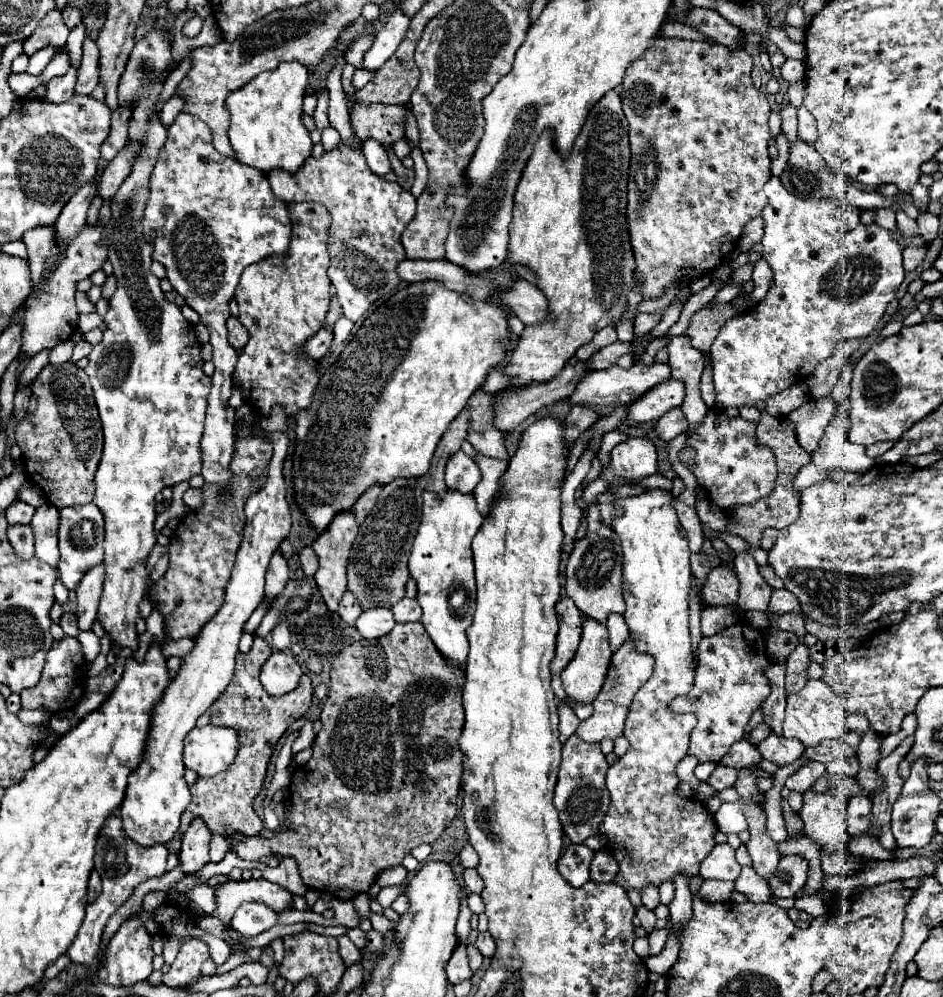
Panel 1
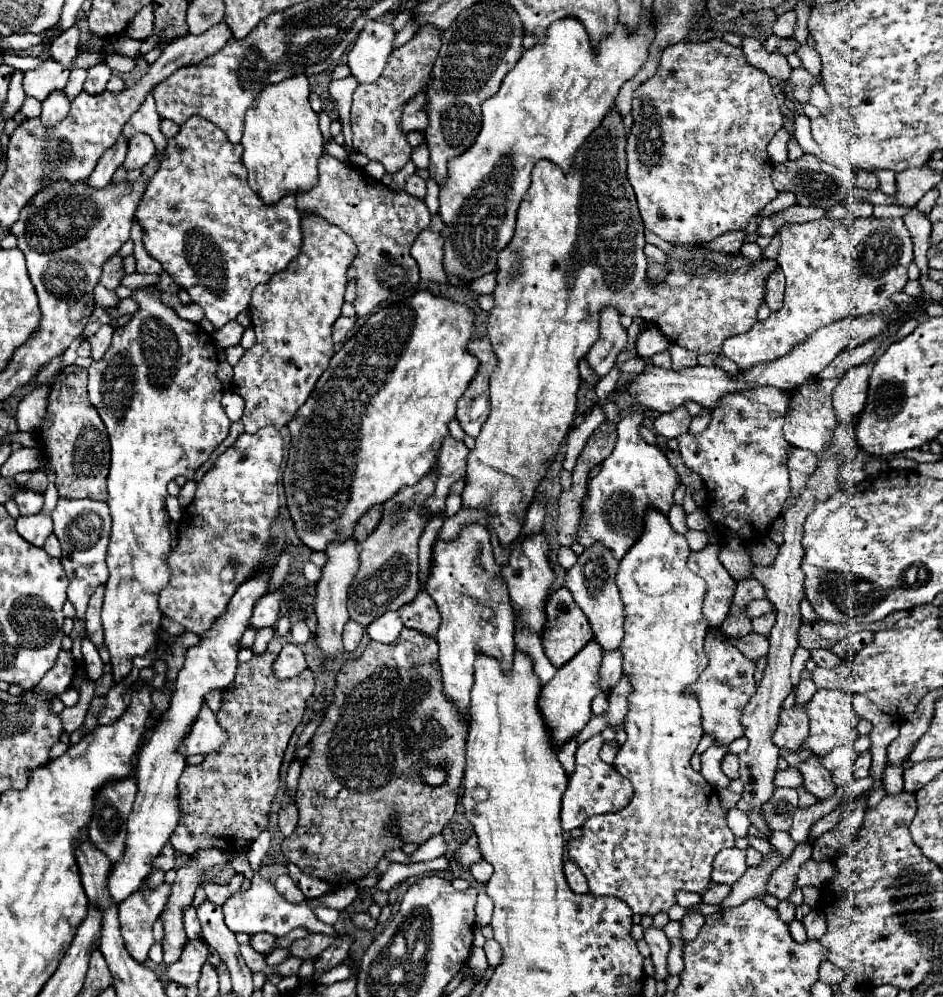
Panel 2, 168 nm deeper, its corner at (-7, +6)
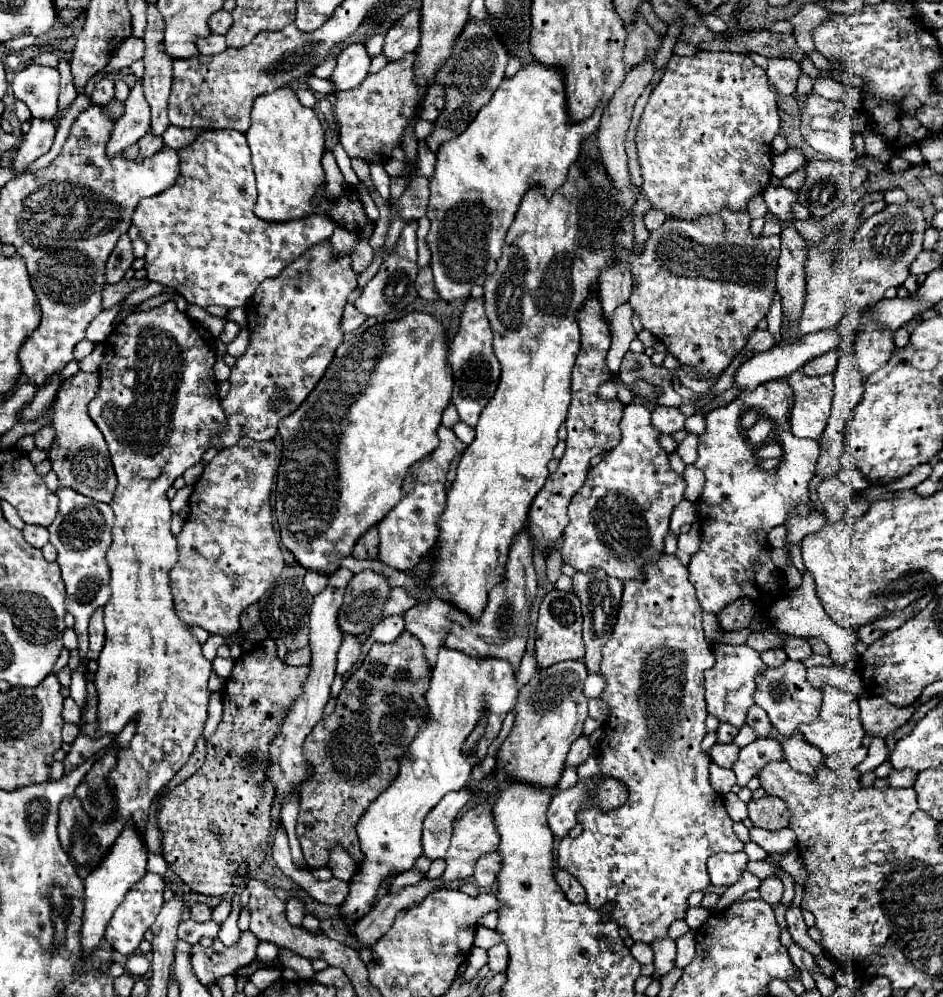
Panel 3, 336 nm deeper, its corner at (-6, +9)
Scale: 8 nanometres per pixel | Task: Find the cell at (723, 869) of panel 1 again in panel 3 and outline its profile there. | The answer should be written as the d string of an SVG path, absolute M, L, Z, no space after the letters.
M718 852L708 858L710 882L714 886L730 886L742 876L742 872L746 870L746 864L748 864L746 852L736 852L736 854Z

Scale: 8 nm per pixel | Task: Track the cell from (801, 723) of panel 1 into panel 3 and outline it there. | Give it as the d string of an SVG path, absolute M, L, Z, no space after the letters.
M824 688L822 690L822 708L820 708L820 716L818 720L810 722L810 724L800 724L800 732L804 734L806 742L820 748L820 752L824 756L830 756L834 752L842 752L842 750L856 750L862 746L862 738L864 738L864 728L860 724L860 706L858 706L858 696L836 690L836 688Z

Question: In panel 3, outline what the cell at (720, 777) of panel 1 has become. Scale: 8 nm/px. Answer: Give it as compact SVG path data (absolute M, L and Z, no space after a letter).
M714 744L710 748L710 756L714 760L714 764L722 766L722 768L730 768L736 760L738 760L738 752L740 748L736 744Z

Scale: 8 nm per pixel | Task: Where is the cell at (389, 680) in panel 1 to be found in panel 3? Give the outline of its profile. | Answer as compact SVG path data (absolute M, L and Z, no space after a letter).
M402 632L392 644L372 644L362 666L344 682L344 688L336 698L336 710L330 716L322 718L308 734L308 740L304 742L304 754L308 756L308 760L312 760L316 776L312 776L308 784L304 784L304 792L300 794L296 834L310 868L326 866L330 848L334 844L342 844L356 862L362 860L356 824L364 814L364 808L368 808L370 800L384 792L384 788L388 788L388 784L396 778L400 766L398 758L408 750L408 744L414 740L416 732L426 720L424 694L428 690L428 682L430 670L428 662L424 660L424 648L420 648L420 642L410 632Z

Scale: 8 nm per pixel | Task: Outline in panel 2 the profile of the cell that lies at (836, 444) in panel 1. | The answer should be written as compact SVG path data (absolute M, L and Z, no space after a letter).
M865 365L853 367L841 377L839 385L833 391L833 409L837 421L857 427L857 421L863 413L865 399L867 399L867 379L869 373Z

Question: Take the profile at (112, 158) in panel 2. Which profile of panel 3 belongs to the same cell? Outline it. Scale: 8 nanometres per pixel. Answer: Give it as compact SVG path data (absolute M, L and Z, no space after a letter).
M142 82L130 90L128 100L124 102L124 114L118 118L112 138L108 142L108 154L114 156L124 152L130 144L136 144L150 130L150 106L142 92Z

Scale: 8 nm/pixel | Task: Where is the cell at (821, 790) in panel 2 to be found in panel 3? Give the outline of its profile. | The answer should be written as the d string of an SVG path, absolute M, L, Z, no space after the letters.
M800 732L792 734L782 742L784 760L798 772L814 776L814 770L824 764L824 756L818 752L816 746L810 746Z

